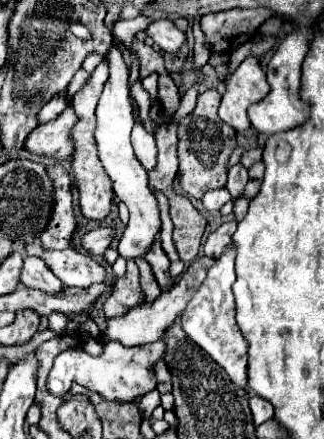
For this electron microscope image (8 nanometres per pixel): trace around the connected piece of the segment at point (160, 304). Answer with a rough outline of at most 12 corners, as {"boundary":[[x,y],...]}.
{"boundary":[[197,257],[171,291],[107,319],[123,347],[159,341],[203,283],[211,257]]}

